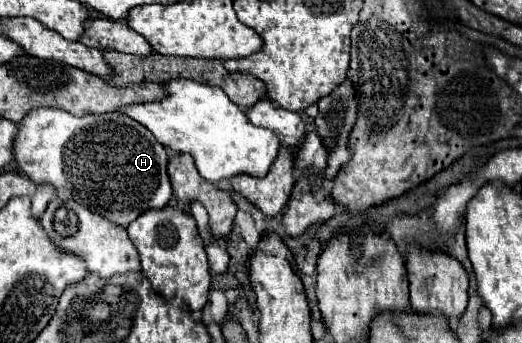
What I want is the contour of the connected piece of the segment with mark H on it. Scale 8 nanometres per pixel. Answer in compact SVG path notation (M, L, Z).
M34 109L22 121L16 135L16 163L20 169L40 185L52 185L62 201L76 201L82 207L106 217L108 221L126 227L138 215L150 209L162 209L172 197L172 187L168 181L166 149L154 139L154 135L142 127L138 121L126 117L120 111L104 115L74 117L58 109Z

